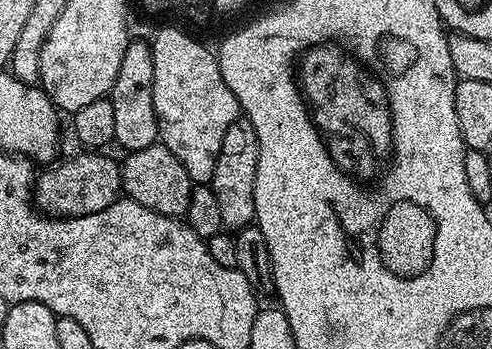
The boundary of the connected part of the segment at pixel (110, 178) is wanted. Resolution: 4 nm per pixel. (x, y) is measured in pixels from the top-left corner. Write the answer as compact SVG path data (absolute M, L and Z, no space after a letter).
M82 150L79 151L79 156L70 156L67 160L62 161L60 164L55 163L53 166L55 168L50 168L47 172L39 171L37 173L36 179L34 181L34 191L32 193L32 199L35 208L38 209L39 213L45 214L51 218L65 218L67 216L87 216L88 214L96 214L97 212L103 212L108 206L112 206L114 201L119 199L120 193L122 192L122 169L120 167L119 161L113 160L112 157L106 156L110 154L99 154L94 150Z

